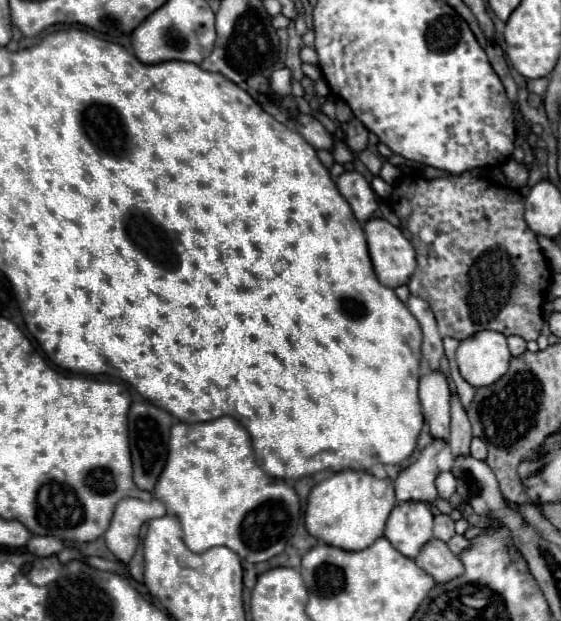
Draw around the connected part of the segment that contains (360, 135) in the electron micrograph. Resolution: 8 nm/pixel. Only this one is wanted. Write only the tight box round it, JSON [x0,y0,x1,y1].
[345,119,367,155]

